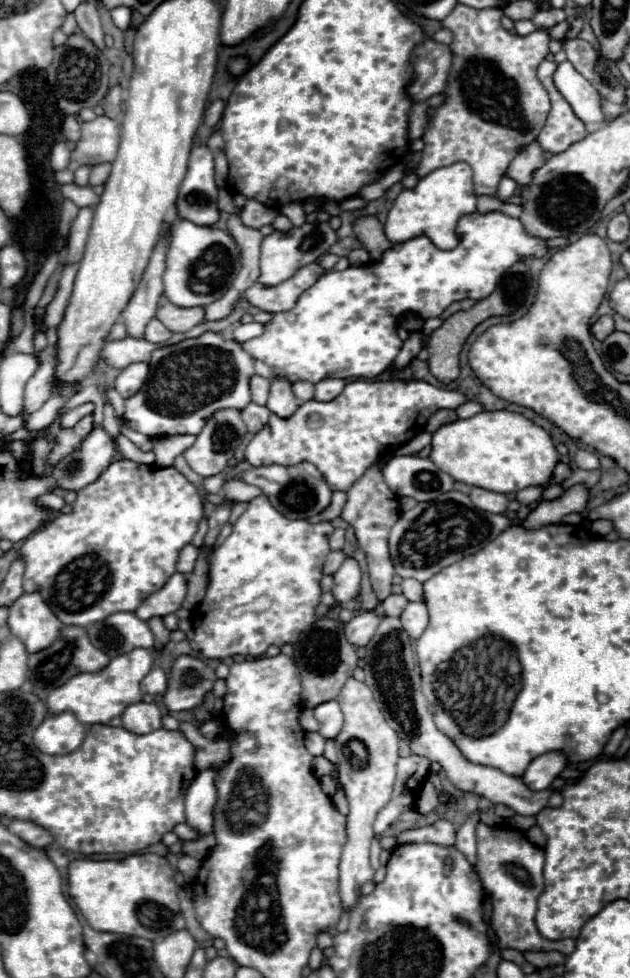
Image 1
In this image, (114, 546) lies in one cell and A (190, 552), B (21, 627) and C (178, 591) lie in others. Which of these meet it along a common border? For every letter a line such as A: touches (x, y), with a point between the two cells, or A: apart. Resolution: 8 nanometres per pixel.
A: touches (178, 555)
B: touches (47, 605)
C: touches (154, 591)

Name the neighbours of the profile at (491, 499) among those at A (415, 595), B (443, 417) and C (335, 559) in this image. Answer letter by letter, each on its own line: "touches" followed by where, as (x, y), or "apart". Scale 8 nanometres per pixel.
A: apart
B: apart
C: apart

